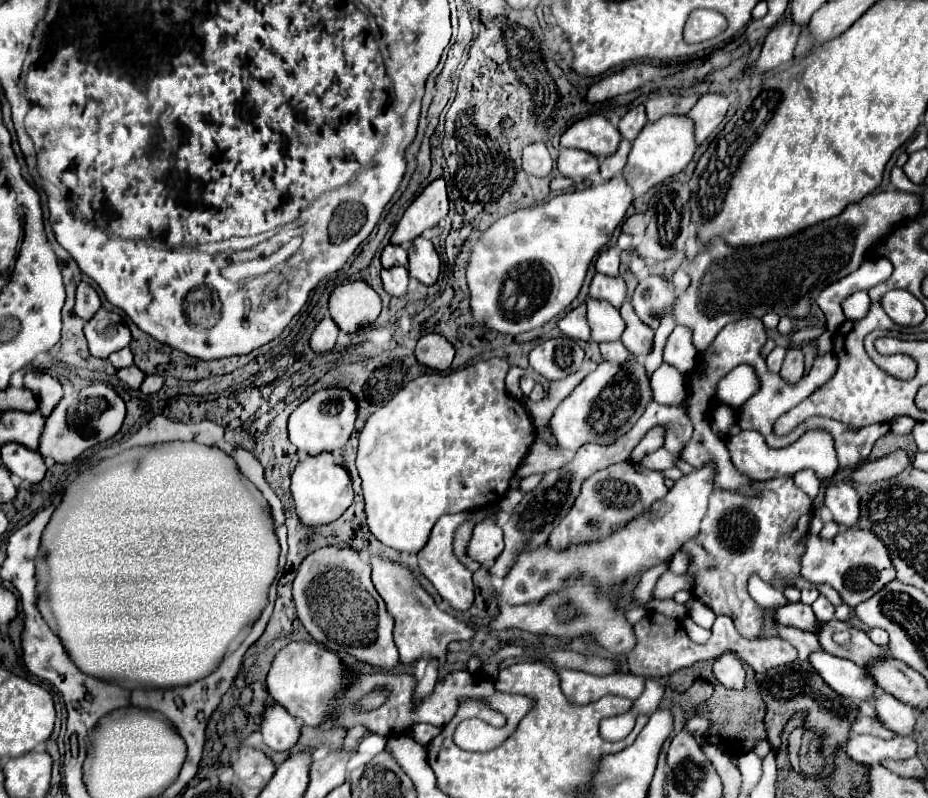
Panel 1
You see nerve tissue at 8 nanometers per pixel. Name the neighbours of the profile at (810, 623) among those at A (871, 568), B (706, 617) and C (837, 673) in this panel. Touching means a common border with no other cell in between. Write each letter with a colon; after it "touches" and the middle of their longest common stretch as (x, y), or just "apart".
A: apart
B: apart
C: apart

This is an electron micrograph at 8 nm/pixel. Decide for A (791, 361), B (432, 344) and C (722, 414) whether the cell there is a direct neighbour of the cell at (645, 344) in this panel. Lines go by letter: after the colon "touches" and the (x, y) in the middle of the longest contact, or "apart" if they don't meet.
A: apart
B: apart
C: apart

